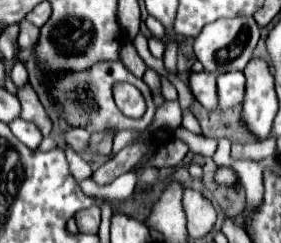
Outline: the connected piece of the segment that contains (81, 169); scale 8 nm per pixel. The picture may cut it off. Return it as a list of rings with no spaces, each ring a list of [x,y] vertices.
[[[65,145],[65,155],[67,155],[67,161],[69,161],[71,173],[73,173],[73,177],[75,177],[77,181],[81,181],[81,179],[85,179],[85,177],[91,175],[91,167],[89,167],[89,163],[87,163],[87,161],[85,161],[73,147]]]

